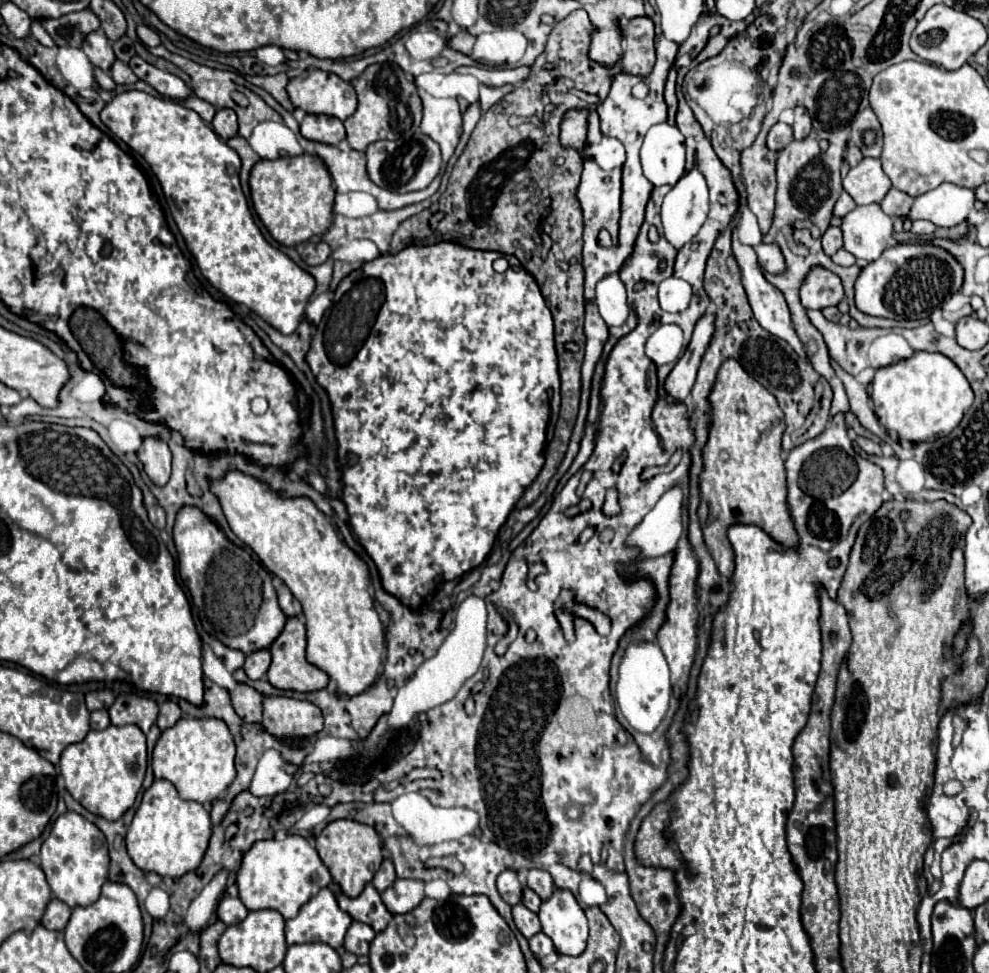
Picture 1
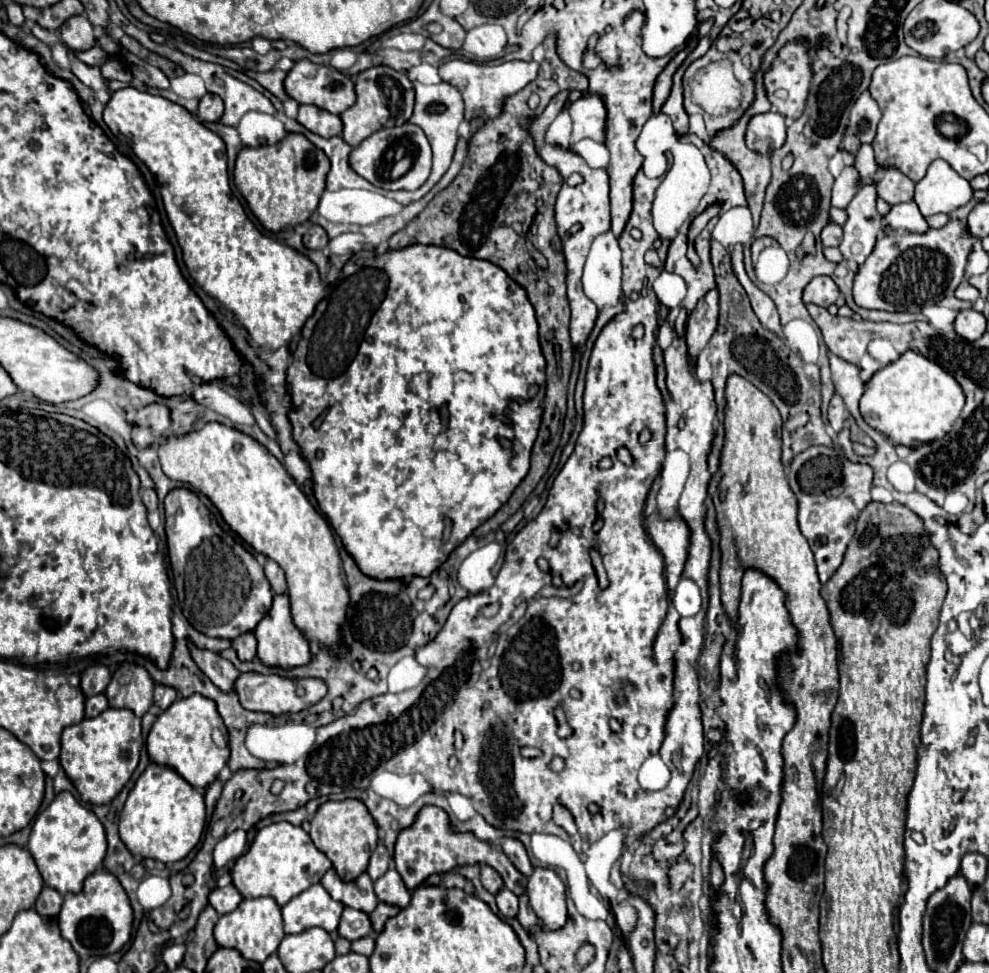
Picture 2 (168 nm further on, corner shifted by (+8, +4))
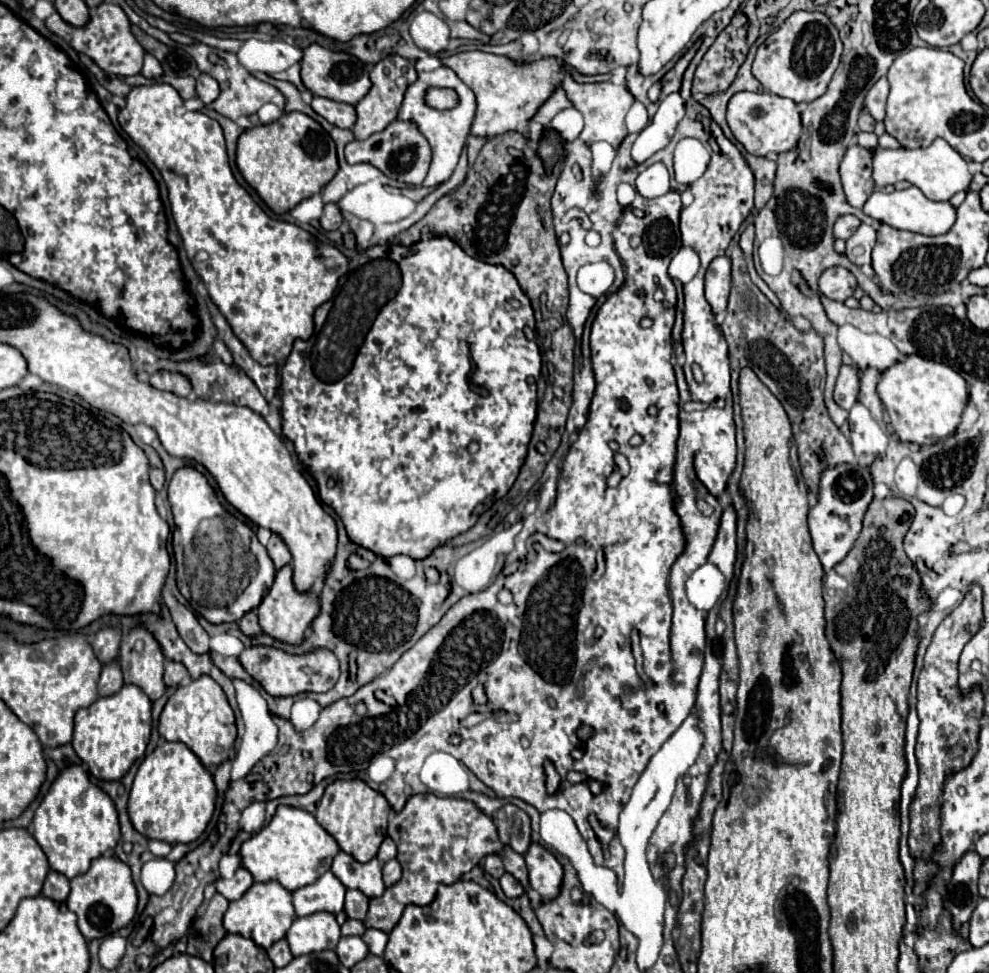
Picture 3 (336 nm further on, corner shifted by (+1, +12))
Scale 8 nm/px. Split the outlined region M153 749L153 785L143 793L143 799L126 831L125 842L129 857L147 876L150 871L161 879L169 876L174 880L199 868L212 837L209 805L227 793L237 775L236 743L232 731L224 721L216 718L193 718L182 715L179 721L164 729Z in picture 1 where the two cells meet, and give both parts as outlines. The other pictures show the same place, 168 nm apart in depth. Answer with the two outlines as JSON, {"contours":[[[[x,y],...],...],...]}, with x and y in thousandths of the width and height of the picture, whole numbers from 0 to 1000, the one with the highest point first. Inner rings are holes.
{"contours":[[[[184,735],[175,747],[166,749],[162,755],[154,774],[157,801],[174,805],[184,821],[209,828],[230,815],[240,797],[239,764],[226,741]]],[[[156,801],[155,807],[145,815],[145,821],[127,854],[126,865],[130,881],[149,900],[152,895],[163,903],[171,900],[176,904],[201,892],[214,860],[211,829],[199,823],[184,821],[179,810],[167,801]]]]}

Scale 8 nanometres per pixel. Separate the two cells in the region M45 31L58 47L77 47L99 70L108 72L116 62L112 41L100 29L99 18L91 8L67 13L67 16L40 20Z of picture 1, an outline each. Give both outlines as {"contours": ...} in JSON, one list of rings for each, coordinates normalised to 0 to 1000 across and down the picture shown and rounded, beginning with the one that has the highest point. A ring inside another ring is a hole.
{"contours":[[[[92,8],[68,13],[68,16],[43,20],[40,23],[59,48],[82,49],[88,35],[101,30],[100,18],[92,12]]],[[[103,30],[88,35],[82,45],[82,51],[88,57],[90,63],[100,72],[109,74],[109,71],[117,64],[113,42],[108,40]]]]}

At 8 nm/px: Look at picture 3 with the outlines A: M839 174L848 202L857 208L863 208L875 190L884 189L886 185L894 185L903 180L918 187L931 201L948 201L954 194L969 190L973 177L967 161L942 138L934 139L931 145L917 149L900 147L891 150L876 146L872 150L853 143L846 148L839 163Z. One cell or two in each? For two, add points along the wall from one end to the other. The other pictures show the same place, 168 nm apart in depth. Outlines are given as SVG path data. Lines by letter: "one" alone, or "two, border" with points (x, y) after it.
A: two, border (873, 150), (872, 178), (877, 188)

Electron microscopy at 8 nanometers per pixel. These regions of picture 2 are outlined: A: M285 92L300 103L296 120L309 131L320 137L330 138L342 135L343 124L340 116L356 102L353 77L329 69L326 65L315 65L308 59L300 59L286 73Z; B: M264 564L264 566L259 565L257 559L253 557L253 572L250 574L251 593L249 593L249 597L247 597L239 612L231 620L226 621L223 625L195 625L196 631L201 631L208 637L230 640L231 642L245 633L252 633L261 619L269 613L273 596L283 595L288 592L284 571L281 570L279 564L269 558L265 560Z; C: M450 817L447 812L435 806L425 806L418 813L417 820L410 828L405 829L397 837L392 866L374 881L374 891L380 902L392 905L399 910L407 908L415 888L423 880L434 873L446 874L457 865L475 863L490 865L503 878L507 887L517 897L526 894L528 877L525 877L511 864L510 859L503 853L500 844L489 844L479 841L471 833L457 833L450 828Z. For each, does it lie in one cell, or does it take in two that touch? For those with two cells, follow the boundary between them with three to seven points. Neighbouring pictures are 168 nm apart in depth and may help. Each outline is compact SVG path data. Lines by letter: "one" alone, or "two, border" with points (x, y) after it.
A: two, border (300, 104), (315, 104), (328, 112), (340, 115)
B: two, border (264, 566), (264, 574), (274, 594)
C: two, border (394, 865), (404, 884), (411, 892)

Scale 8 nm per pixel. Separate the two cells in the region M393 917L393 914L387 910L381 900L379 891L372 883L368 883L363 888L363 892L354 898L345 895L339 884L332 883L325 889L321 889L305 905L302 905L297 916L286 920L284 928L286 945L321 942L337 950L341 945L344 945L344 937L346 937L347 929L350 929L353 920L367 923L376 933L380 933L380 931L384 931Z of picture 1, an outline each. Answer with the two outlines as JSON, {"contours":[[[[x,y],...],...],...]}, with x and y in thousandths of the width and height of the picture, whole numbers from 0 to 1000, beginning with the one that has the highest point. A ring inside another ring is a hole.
{"contours":[[[[336,908],[334,914],[346,936],[353,938],[358,947],[371,949],[380,959],[388,957],[398,942],[389,932],[383,916],[376,908],[372,908],[367,917],[358,923],[349,920],[343,909]]],[[[334,911],[329,912],[319,922],[314,923],[313,926],[310,926],[308,930],[304,931],[300,941],[289,946],[287,954],[289,971],[325,968],[341,976],[345,971],[348,971],[348,963],[350,963],[351,955],[354,955],[356,948],[357,945],[353,938],[344,934]]]]}

